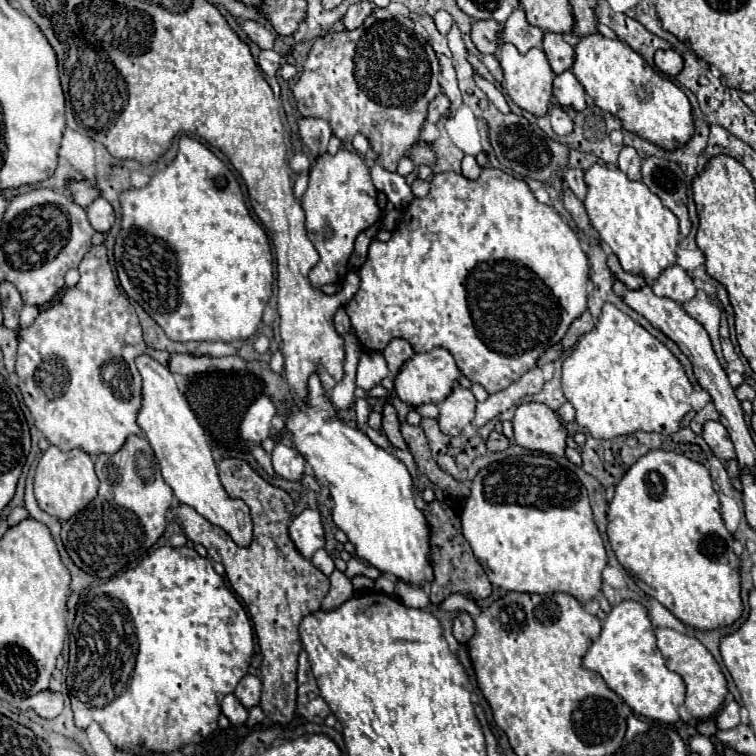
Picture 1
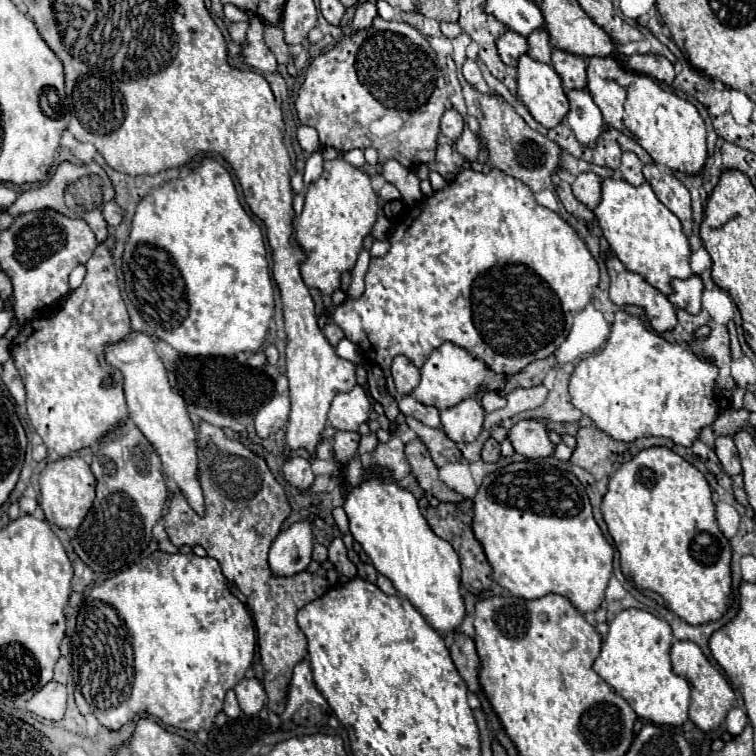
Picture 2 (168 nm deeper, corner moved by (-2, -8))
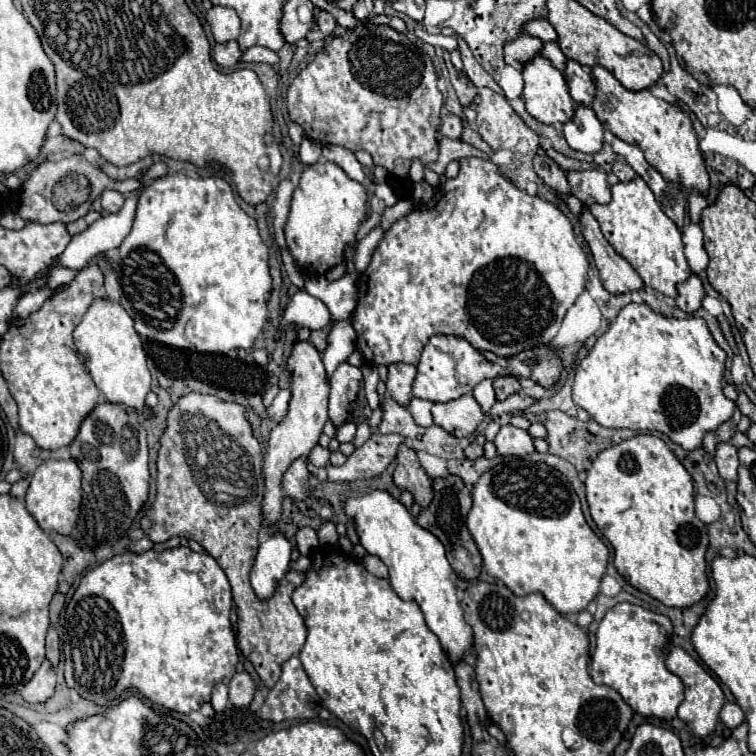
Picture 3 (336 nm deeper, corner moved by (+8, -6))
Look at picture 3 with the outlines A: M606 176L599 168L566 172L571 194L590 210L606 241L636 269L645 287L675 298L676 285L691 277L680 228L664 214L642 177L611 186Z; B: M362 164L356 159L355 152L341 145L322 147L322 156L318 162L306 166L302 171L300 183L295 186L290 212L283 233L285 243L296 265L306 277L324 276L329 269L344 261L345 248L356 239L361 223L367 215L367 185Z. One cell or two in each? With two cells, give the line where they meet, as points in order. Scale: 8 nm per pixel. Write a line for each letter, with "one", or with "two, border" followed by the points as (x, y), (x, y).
A: two, border (611, 186), (609, 189), (610, 199), (607, 203), (595, 203), (586, 207)
B: two, border (321, 158), (323, 157), (335, 162), (351, 178), (357, 180), (365, 188)

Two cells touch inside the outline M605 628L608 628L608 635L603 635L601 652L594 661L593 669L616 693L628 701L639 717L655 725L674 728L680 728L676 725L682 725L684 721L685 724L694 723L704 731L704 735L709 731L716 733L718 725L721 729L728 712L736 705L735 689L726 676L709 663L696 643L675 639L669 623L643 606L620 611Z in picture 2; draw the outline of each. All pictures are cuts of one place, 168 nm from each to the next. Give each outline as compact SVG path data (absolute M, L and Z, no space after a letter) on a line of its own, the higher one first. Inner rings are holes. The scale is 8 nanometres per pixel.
M642 606L641 608L620 611L612 622L605 625L605 628L608 628L608 635L604 633L601 652L593 664L593 669L600 675L600 678L613 687L616 693L622 695L642 719L646 719L655 725L674 728L680 728L676 725L682 725L684 721L685 724L688 723L691 687L684 677L676 675L672 669L670 651L677 639L674 638L669 623L665 619L659 618L650 609Z
M677 640L671 647L670 657L674 673L684 677L691 687L688 723L698 725L704 731L704 735L707 735L709 731L716 733L718 725L720 725L721 729L728 712L736 705L735 689L731 687L726 676L709 663L704 652L692 641Z

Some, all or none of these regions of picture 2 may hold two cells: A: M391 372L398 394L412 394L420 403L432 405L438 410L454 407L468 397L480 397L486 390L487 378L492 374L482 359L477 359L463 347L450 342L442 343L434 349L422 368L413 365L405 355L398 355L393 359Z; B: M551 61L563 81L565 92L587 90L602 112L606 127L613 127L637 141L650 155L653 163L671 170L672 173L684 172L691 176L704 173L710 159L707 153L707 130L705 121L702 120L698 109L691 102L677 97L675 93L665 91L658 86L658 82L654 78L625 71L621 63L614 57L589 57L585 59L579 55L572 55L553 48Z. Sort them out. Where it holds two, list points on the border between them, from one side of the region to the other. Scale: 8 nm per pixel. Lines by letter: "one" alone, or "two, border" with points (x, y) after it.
A: two, border (419, 368), (419, 380), (410, 393)
B: two, border (586, 59), (586, 74), (587, 89)

